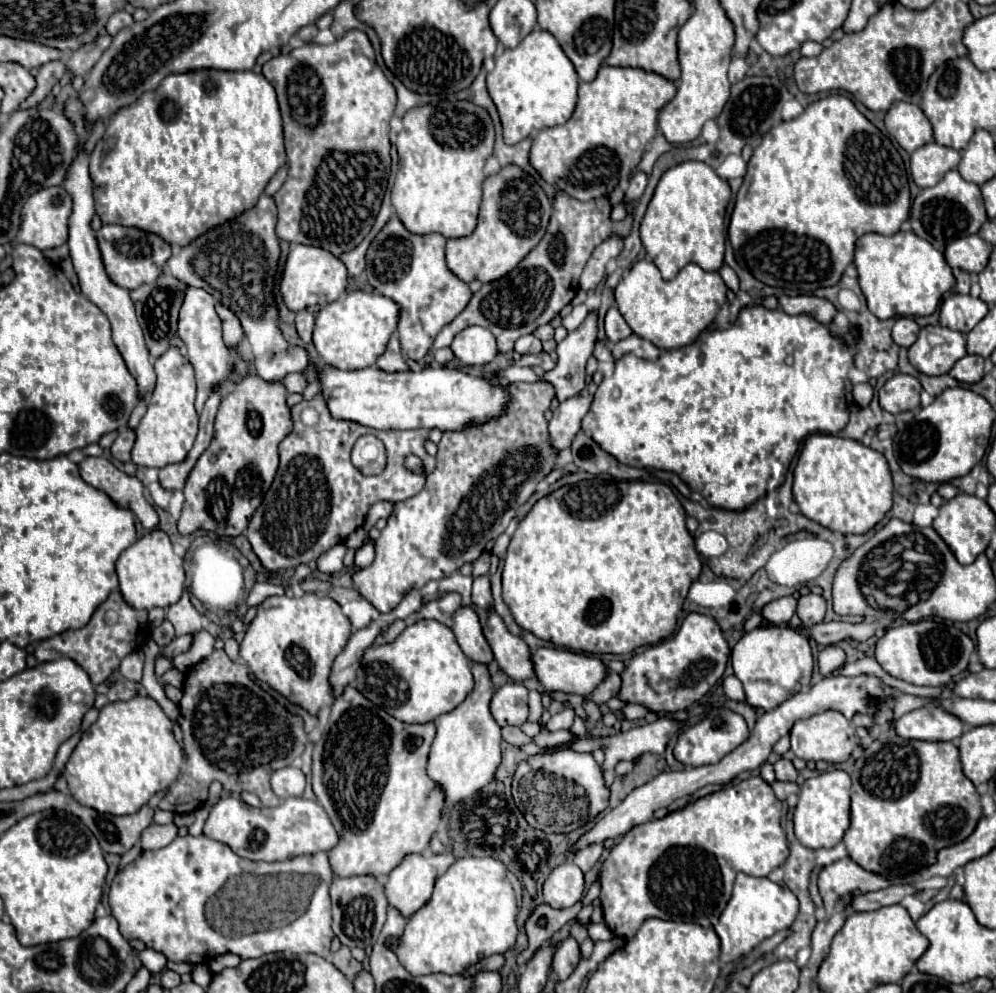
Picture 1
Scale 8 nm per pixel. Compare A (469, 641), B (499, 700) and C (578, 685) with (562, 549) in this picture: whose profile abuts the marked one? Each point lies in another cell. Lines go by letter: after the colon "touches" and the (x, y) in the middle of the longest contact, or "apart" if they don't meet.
A: apart
B: apart
C: touches (572, 650)

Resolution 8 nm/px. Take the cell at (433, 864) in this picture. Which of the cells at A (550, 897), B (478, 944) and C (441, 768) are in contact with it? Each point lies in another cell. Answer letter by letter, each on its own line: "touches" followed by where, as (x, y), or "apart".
A: apart
B: touches (433, 889)
C: apart

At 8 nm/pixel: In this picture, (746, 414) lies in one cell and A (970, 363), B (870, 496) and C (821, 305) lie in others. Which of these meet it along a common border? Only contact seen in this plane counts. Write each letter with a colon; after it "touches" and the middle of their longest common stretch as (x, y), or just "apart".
A: apart
B: touches (814, 434)
C: touches (805, 314)

